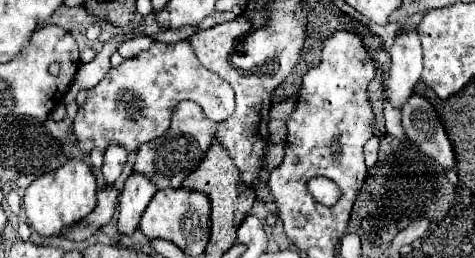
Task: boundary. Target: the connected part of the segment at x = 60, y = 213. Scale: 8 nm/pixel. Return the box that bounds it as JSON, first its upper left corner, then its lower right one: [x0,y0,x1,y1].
[24,160,96,238]

